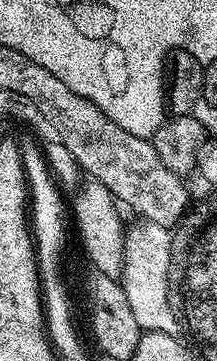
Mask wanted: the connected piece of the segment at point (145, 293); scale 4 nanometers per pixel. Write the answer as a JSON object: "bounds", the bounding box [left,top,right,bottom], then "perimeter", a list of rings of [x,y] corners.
{"bounds":[121,226,181,336],"perimeter":[[[139,226],[131,234],[125,234],[124,238],[124,264],[122,266],[121,283],[127,292],[127,302],[138,321],[141,330],[163,331],[169,335],[179,336],[181,329],[177,321],[173,306],[170,303],[169,292],[165,288],[165,270],[167,270],[167,234],[157,226]]]}

